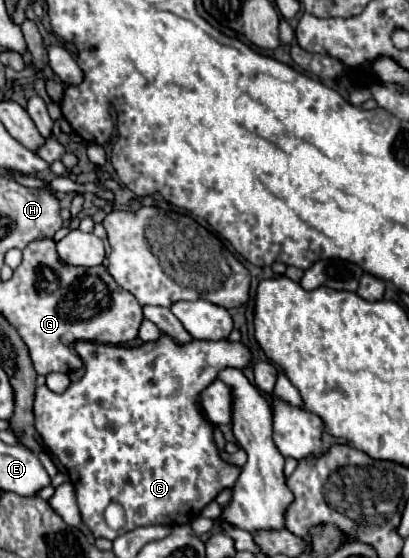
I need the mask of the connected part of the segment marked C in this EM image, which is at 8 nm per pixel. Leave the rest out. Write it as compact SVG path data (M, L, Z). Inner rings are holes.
M160 335L154 343L142 343L138 347L78 341L74 349L86 367L84 377L64 393L54 393L46 385L40 385L36 389L34 415L36 431L70 473L82 521L94 537L114 541L140 525L174 527L192 523L222 489L234 487L242 469L220 457L214 443L214 425L202 411L200 393L218 379L218 371L226 367L246 369L252 363L252 353L246 345L228 339L192 339L180 345L168 335ZM110 503L120 503L126 511L126 525L118 531L110 529L104 521L104 509Z

